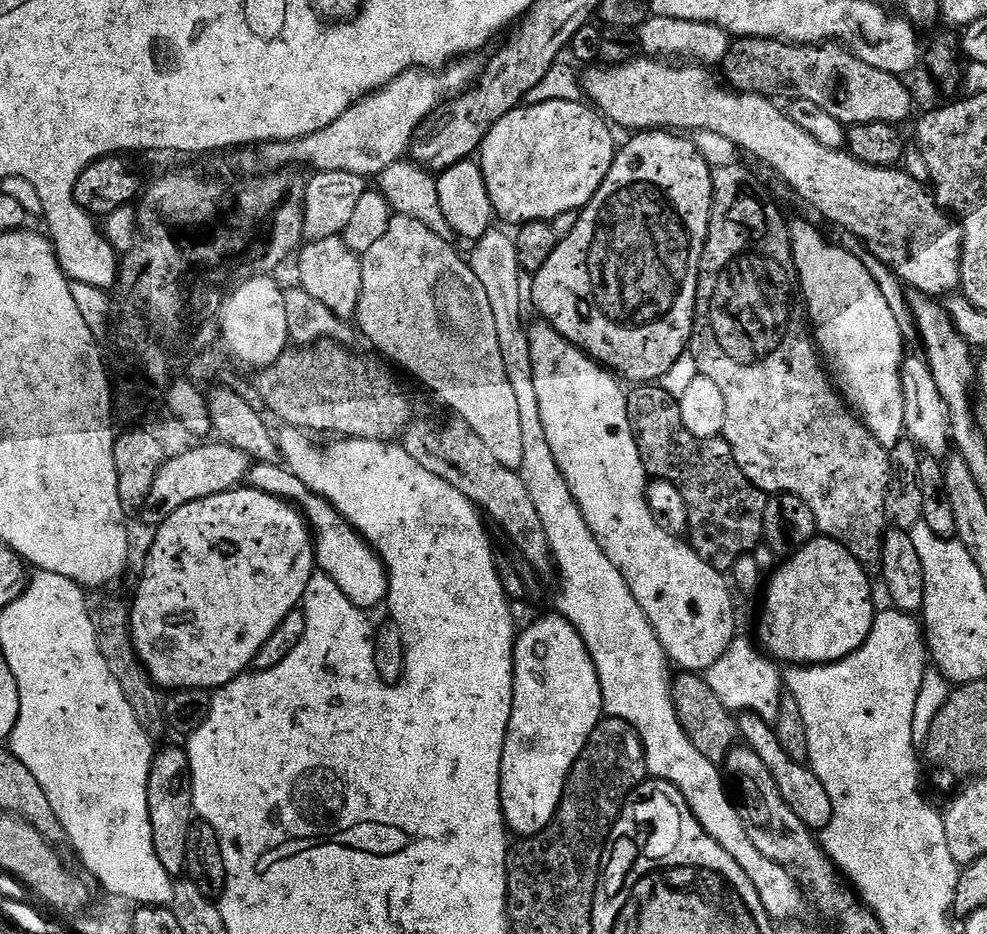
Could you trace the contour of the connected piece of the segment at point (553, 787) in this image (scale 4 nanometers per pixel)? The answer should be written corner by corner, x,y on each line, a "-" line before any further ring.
559,614
544,616
541,620
534,621
525,632
523,629
517,635
516,646
512,649
512,713
510,714
510,722
508,723
508,733
504,739
502,766
500,767
500,805
504,811
504,822
515,835
517,832
517,837
527,838
536,836
552,821
560,805
560,799
564,793
564,783
568,780
570,770
574,766
578,754
582,754
582,750
586,746
590,734
598,726
598,722
604,715
602,686
598,682
596,667
592,661
591,654
588,653
588,647
584,644
584,639
576,633
576,628
571,622

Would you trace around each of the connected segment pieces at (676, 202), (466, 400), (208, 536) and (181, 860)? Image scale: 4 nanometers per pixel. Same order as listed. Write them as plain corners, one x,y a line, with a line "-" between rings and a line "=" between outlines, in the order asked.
640,130
635,133
636,136
628,145
621,147
617,151
614,162
610,166
610,170
606,174
606,178
602,182
602,186
598,186
598,190
594,194
594,198
588,205
577,215
576,224
570,230
570,234
564,240
559,241
554,250
554,254
550,254
550,258
546,258
546,266
542,266
542,270
538,270
531,277
532,280
532,295
530,300
534,305
535,311
539,313
544,320
548,321
557,334
561,336
564,341
573,344
574,347
580,349
588,357
592,357
599,365
611,370
617,377
625,380
636,380
632,382
656,382
665,376
671,368
676,365
678,358
689,351
690,341
692,339
692,324
696,320
696,291
698,290
698,282
700,281
700,249
704,247
705,233
708,230
708,223
710,222
710,214
712,213
712,174
713,169
709,168
708,163
702,158
702,154
698,154
695,143
691,139
683,140
683,135
673,134
668,130
=
393,215
386,234
382,234
381,240
374,242
370,250
362,253
362,290
354,320
360,323
365,338
381,352
379,355
385,361
412,368
413,378
429,384
433,394
452,411
449,413
453,417
476,428
476,416
480,420
492,416
488,420
492,428
476,428
478,438
486,442
497,462
518,470
522,466
522,425
514,389
506,378
502,348
496,344
498,332
494,330
494,310
490,310
490,298
486,298
486,290
482,290
482,282
478,282
471,263
465,257
463,260
452,246
422,222
=
236,486
230,492
216,492
213,496
207,496
198,502
190,502
174,514
170,514
170,518
158,527
154,546
145,558
140,572
142,574
140,585
136,588
136,597
130,600
133,646
153,683
164,690
178,688
215,690
223,688
237,676
245,675
252,668
252,659
256,657
258,650
262,650
262,642
266,642
266,638
270,638
270,634
278,630
278,622
282,622
286,614
295,612
301,607
304,591
316,567
314,532
309,527
303,511
286,500
272,497
254,487
=
183,747
164,748
161,752
159,749
153,755
148,779
148,813
154,854
158,854
158,862
162,862
169,876
179,877
188,862
188,832
194,827
188,754

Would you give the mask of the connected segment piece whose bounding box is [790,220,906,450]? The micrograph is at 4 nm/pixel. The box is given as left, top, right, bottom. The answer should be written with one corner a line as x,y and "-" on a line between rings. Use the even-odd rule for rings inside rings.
804,220
791,225
790,235
792,257
796,263
795,274
806,315
814,329
814,339
819,351
834,377
835,387
849,409
864,421
870,434
874,434
874,438
878,438
878,442
884,448
891,450
906,436
904,430
906,406
902,398
900,377
900,368
906,359
906,351
904,352
906,333
898,326
898,318
894,318
894,310
890,310
890,302
882,298
882,290
878,290
878,282
870,278
870,270
866,270
866,266
862,266
862,262
858,262
854,254
841,248
839,243
828,244
827,238
814,225
807,224

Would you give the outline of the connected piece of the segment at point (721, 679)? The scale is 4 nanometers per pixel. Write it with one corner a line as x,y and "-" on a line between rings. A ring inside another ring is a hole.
743,638
733,640
726,654
722,654
722,658
718,658
718,662
708,668
706,679
710,690
718,694
718,698
728,707
729,712
753,712
768,724
775,725
780,717
780,698
785,695
786,685
781,669
776,669
779,667
755,643
753,644

